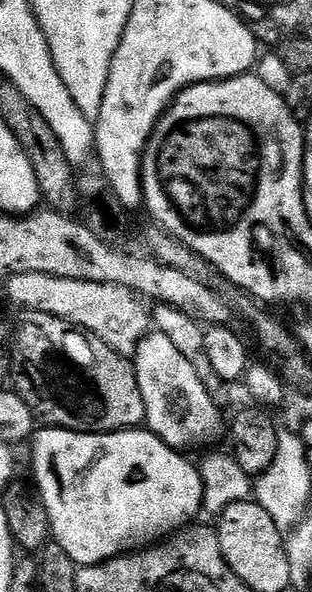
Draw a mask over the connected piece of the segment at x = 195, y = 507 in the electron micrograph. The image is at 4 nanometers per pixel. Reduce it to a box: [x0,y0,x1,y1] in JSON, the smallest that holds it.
[33,427,204,567]

